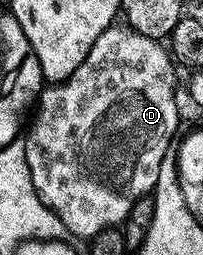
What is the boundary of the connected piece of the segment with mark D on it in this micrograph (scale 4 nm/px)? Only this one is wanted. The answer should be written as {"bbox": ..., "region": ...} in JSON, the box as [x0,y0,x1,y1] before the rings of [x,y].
{"bbox":[24,27,179,239],"region":[[[128,27],[117,28],[101,32],[91,51],[87,51],[87,59],[75,67],[66,81],[42,88],[32,114],[33,126],[29,137],[24,138],[31,183],[42,203],[65,224],[70,234],[84,239],[120,226],[137,200],[156,190],[163,155],[167,155],[167,147],[179,127],[177,97],[173,94],[175,62],[168,48]]]}

